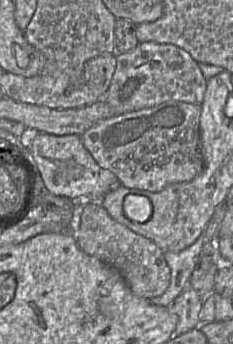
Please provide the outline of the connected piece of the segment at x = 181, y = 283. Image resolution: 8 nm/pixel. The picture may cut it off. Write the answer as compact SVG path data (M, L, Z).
M204 231L190 246L180 252L165 251L164 258L170 268L171 279L166 291L149 299L158 306L171 306L173 301L188 287L189 278L198 261L204 244Z

